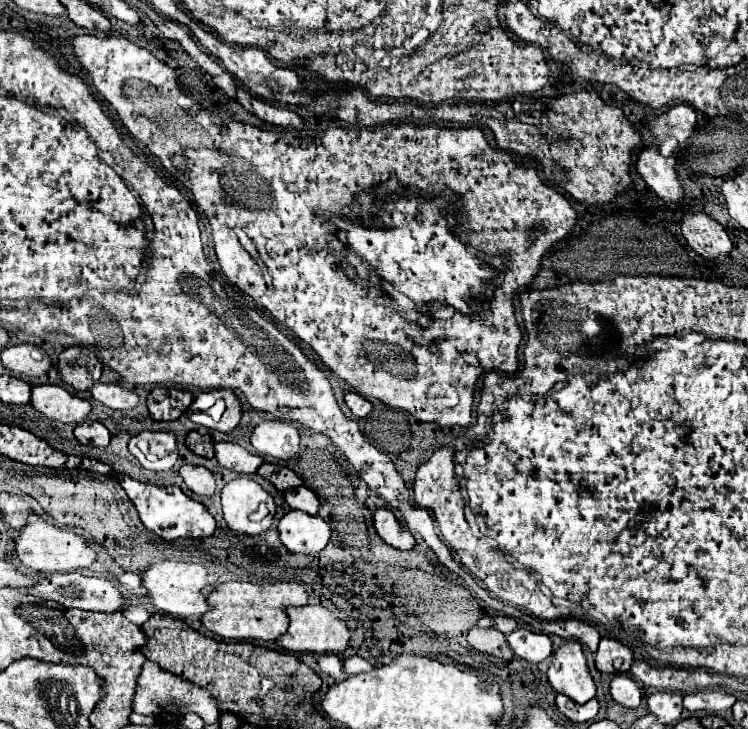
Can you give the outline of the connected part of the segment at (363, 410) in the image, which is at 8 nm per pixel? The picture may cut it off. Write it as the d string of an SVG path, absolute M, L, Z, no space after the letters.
M348 392L348 394L344 396L344 400L346 400L348 408L352 410L352 414L354 414L356 418L366 418L366 416L372 412L372 404L370 404L366 398L362 398L360 394L356 394L356 392Z

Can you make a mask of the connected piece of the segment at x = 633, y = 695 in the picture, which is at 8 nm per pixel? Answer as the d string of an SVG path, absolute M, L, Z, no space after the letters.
M630 674L614 676L610 682L610 694L618 704L622 704L626 708L638 708L642 702L640 686Z

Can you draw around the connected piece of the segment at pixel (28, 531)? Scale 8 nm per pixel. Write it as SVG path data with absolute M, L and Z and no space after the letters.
M32 516L30 522L20 530L20 536L16 540L16 554L26 568L32 568L36 572L46 572L46 574L84 570L90 568L98 558L82 534L52 526L40 516Z

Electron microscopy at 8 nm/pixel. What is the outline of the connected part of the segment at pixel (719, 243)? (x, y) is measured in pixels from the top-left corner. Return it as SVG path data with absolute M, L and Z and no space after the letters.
M686 212L680 226L688 246L704 258L714 258L732 250L732 240L726 228L704 212Z

